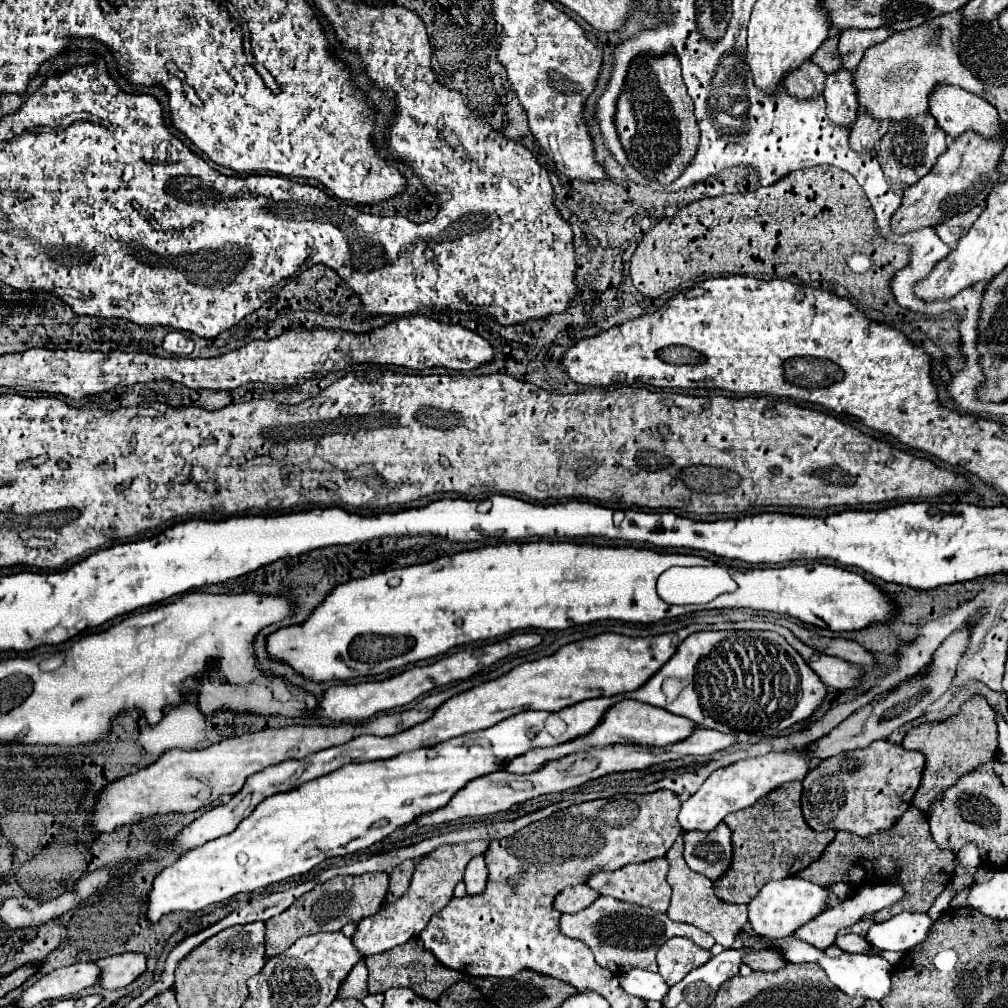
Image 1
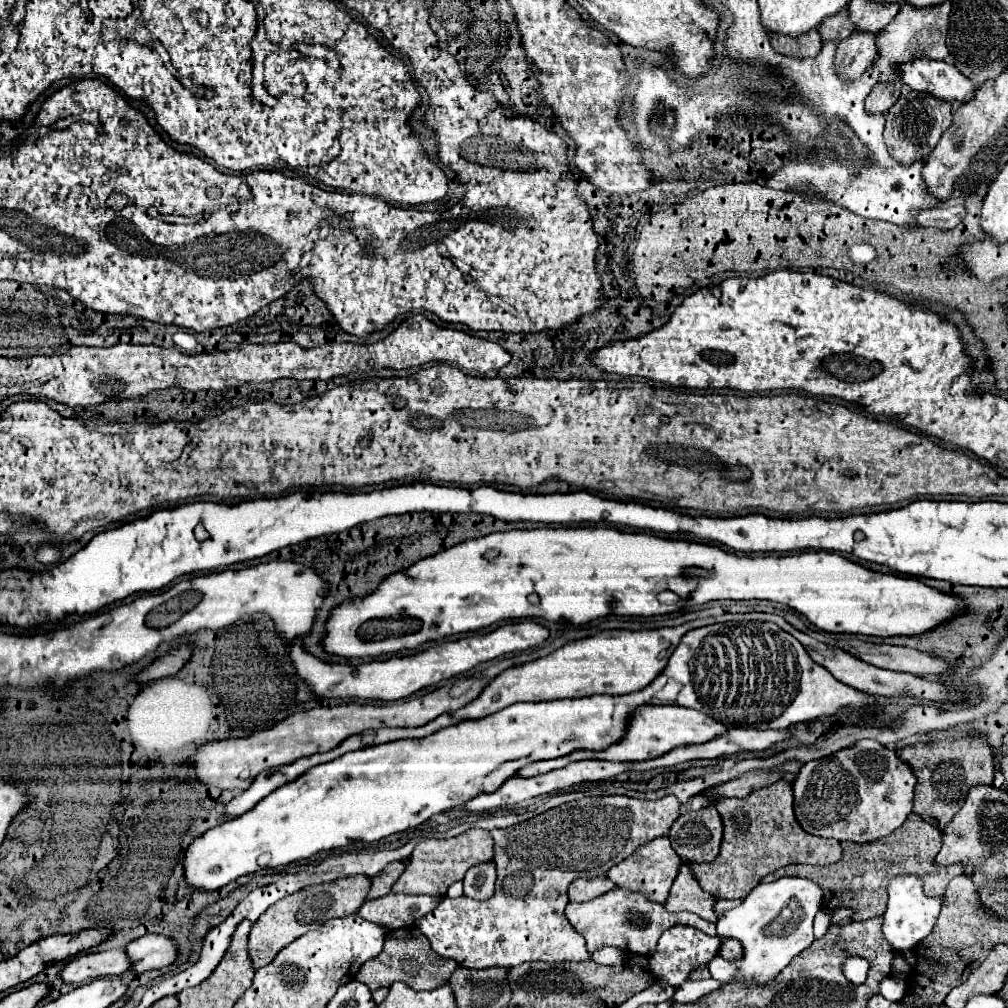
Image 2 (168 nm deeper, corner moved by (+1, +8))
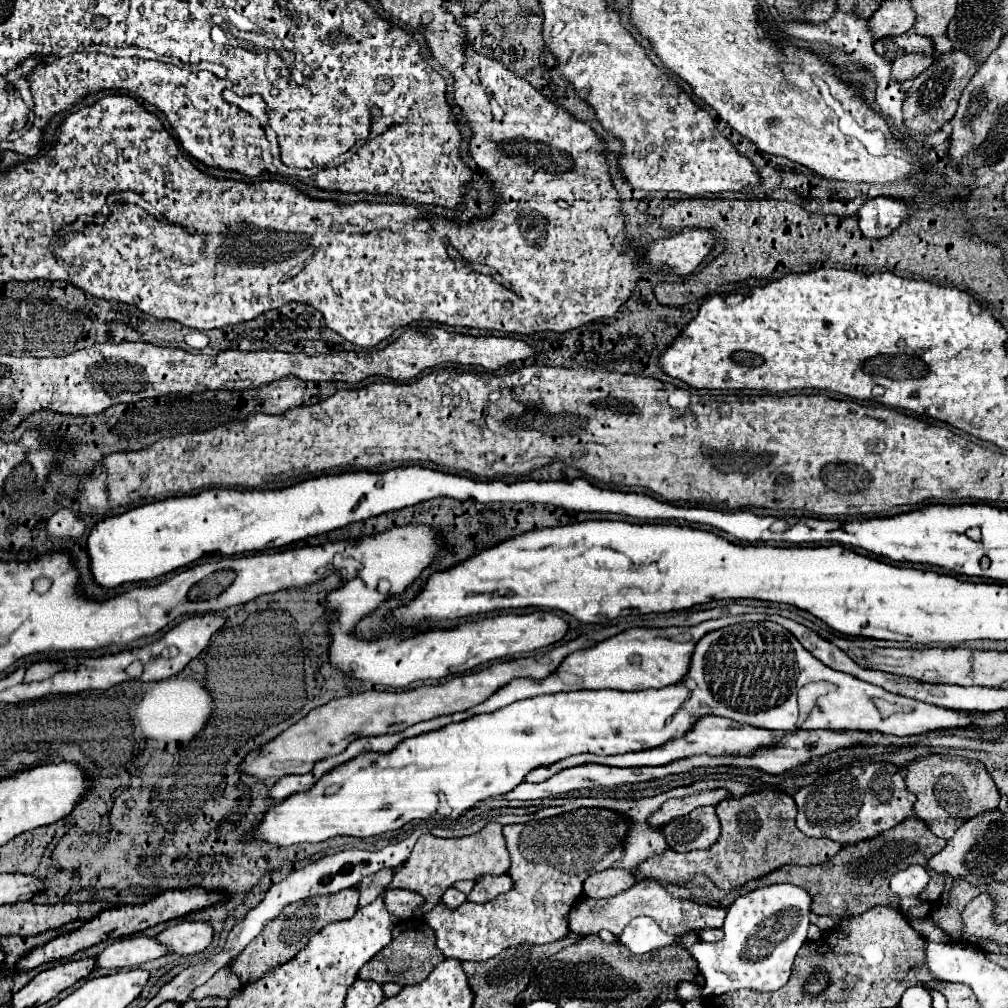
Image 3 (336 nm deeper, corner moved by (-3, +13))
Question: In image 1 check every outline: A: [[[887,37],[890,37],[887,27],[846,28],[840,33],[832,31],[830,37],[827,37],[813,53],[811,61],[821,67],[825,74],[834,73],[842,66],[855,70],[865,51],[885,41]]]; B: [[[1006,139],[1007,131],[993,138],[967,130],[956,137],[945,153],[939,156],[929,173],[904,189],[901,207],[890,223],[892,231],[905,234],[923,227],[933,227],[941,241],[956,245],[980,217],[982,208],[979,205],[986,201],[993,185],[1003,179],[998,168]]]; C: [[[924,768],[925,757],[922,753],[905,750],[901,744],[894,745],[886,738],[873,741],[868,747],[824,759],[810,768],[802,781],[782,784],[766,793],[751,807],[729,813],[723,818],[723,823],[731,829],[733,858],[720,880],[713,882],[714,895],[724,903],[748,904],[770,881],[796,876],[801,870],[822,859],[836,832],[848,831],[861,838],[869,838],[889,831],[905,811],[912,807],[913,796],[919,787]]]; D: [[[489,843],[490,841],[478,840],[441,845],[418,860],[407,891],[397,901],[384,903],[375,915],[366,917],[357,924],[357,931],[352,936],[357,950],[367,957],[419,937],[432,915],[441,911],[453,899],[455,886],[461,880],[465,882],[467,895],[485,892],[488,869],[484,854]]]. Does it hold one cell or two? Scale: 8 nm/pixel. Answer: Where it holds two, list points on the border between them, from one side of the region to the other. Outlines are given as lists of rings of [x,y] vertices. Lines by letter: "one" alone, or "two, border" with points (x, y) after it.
A: two, border (839, 33), (837, 47), (842, 65)
B: two, border (978, 206), (973, 206), (969, 210), (964, 210), (950, 216), (939, 222), (934, 228)
C: two, border (802, 781), (799, 803), (804, 821), (815, 831), (832, 829), (835, 832)
D: two, border (483, 855), (475, 856), (466, 865), (463, 879)

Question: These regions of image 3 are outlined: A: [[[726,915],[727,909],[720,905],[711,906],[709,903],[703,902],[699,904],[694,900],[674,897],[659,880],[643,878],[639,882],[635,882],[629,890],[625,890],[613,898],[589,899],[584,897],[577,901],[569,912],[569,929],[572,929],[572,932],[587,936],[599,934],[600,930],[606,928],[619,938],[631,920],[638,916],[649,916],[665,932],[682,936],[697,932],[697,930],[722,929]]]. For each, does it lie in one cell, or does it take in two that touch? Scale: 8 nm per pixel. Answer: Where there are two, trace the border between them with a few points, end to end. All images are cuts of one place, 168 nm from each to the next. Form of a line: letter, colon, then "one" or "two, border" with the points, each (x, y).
A: one

